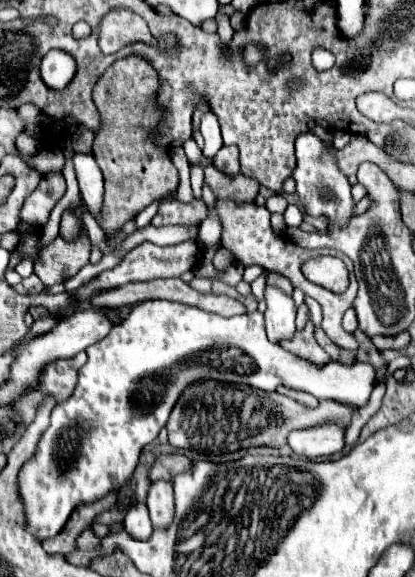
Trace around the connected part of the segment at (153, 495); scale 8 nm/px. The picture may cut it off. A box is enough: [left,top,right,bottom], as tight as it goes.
[148,480,174,528]

